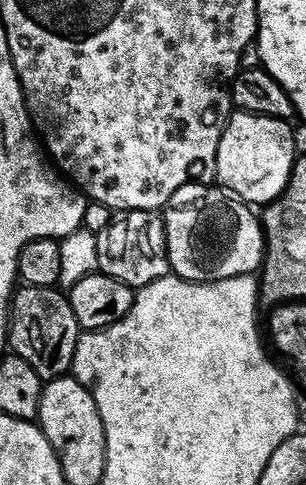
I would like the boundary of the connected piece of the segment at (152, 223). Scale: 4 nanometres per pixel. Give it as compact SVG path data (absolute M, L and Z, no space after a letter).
M120 210L113 215L106 230L96 233L98 269L118 282L126 282L133 290L169 275L164 218L156 210Z

